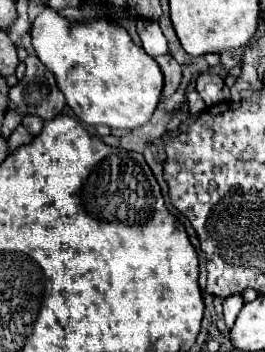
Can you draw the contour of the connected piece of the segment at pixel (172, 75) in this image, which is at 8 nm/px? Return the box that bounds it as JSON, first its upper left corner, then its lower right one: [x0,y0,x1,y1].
[156,54,182,98]

